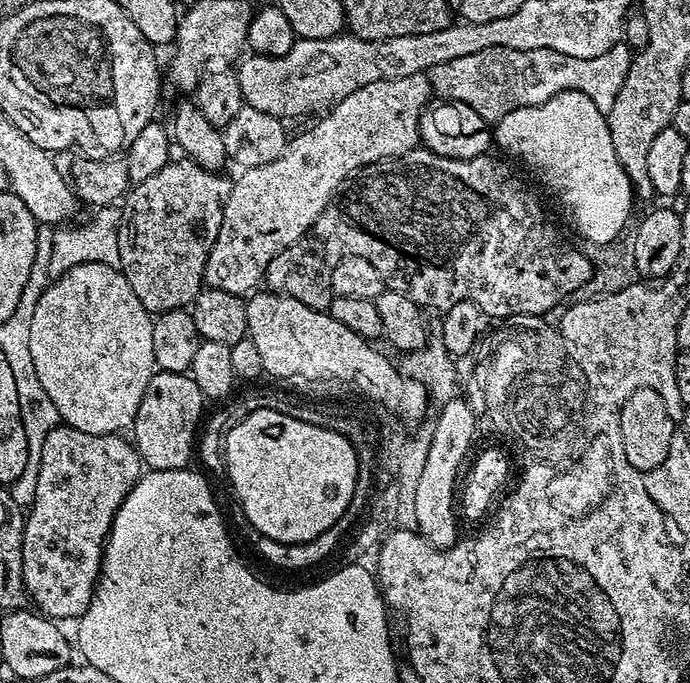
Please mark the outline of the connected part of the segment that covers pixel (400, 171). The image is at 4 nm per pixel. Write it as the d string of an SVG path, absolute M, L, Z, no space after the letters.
M427 150L407 152L405 156L397 156L395 160L379 160L376 164L367 164L354 175L348 177L343 190L327 201L328 204L320 212L320 217L312 224L312 229L301 240L293 239L283 250L272 258L270 266L264 272L263 283L267 291L276 292L279 296L289 296L311 308L327 309L333 298L332 275L342 259L350 256L361 256L373 263L382 275L385 289L404 293L418 304L421 309L440 308L447 310L463 300L469 300L478 305L485 317L510 316L520 318L520 188L525 184L521 177L512 173L511 163L503 164L495 160L492 154L475 156L469 160L455 160L439 156Z

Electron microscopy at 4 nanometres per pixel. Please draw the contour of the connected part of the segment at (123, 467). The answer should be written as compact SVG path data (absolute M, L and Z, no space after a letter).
M61 426L46 434L38 482L34 486L34 502L24 517L22 538L22 578L24 591L41 616L57 622L75 621L90 606L100 578L100 563L104 561L104 544L114 518L130 490L140 480L142 461L139 452L120 434L99 436L86 434L77 428Z

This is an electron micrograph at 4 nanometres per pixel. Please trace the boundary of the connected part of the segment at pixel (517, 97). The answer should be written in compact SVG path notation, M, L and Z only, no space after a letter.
M626 43L615 44L606 54L598 58L570 58L554 50L510 50L494 46L478 50L476 54L466 54L464 58L454 58L452 62L442 62L440 66L428 69L428 85L441 101L457 100L470 110L478 110L482 118L489 122L500 120L510 110L538 106L559 92L578 90L607 113L626 82L626 74L632 65L633 53Z

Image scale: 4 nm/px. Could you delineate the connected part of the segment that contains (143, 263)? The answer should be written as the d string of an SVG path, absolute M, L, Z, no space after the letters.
M187 158L173 159L154 178L146 178L146 182L135 185L123 197L121 224L118 230L118 251L121 259L120 271L124 273L126 282L130 282L130 290L138 294L138 302L153 314L187 309L205 287L204 271L210 258L210 250L218 238L218 230L222 226L226 184L223 184L217 173L198 166Z

